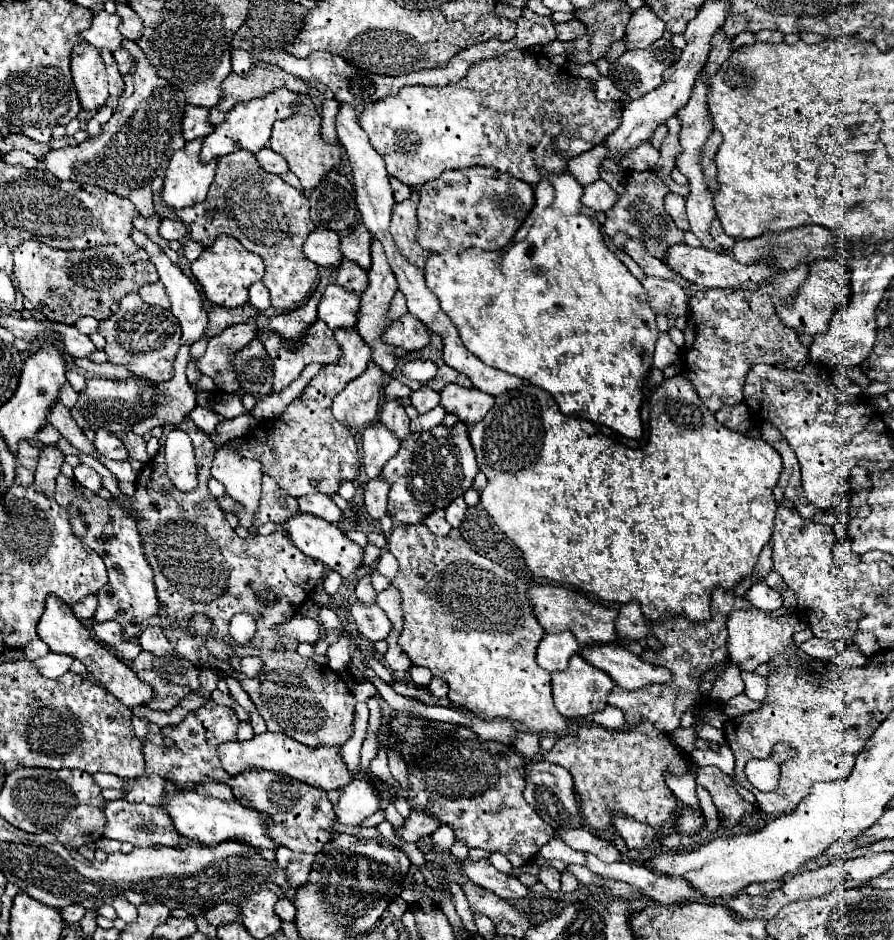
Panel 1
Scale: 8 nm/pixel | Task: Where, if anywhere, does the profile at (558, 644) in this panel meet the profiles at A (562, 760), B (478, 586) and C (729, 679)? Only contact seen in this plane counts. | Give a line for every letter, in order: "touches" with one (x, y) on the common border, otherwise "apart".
A: apart
B: touches (535, 656)
C: apart

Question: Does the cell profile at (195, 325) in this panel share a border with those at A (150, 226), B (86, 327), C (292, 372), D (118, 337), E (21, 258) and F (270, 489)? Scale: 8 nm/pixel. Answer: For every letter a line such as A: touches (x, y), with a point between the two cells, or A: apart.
A: touches (149, 238)
B: apart
C: apart
D: touches (178, 324)
E: touches (150, 261)
F: apart

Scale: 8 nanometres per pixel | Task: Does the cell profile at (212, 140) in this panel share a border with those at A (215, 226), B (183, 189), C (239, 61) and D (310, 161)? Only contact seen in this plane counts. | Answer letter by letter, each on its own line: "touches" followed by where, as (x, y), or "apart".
A: touches (235, 151)
B: touches (200, 153)
C: apart
D: touches (282, 119)

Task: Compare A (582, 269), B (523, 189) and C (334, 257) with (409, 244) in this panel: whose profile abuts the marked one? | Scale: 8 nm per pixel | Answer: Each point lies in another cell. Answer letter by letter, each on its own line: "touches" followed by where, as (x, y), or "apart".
A: touches (425, 260)
B: touches (417, 224)
C: apart

